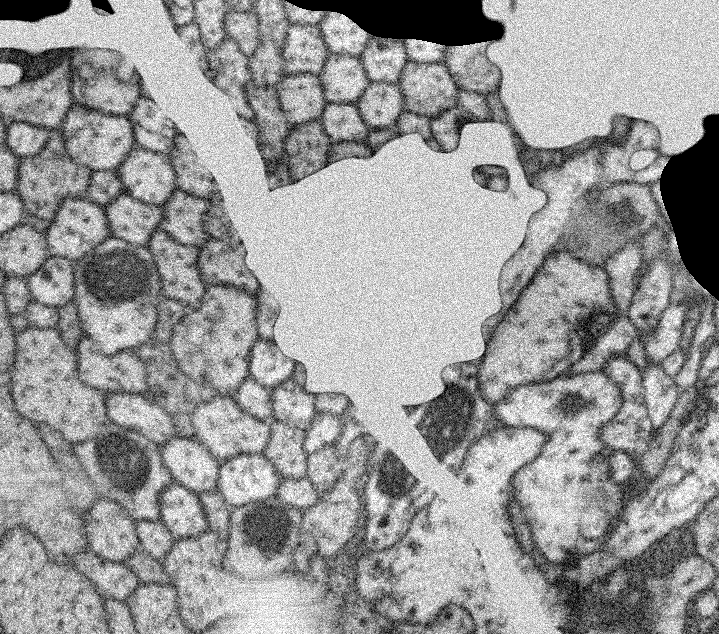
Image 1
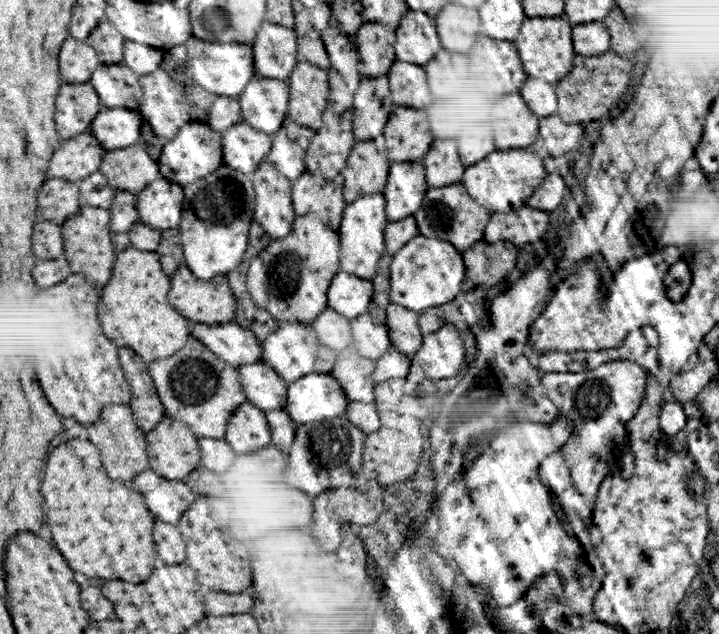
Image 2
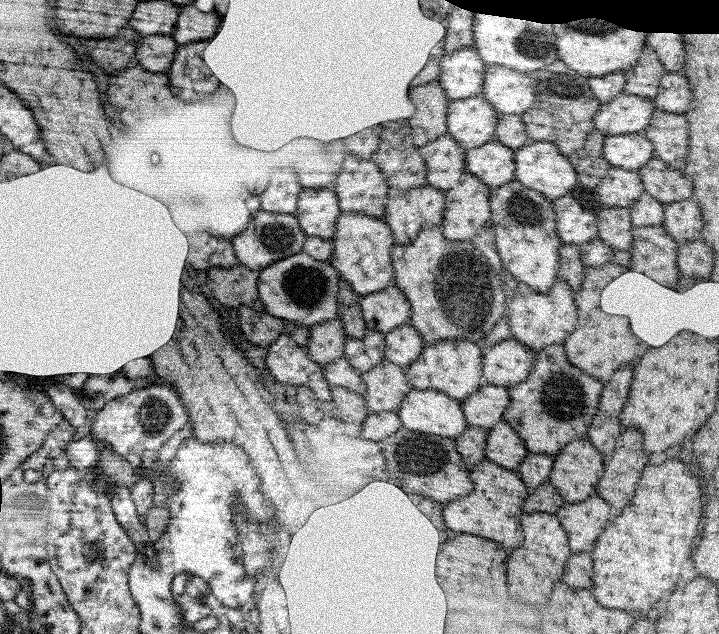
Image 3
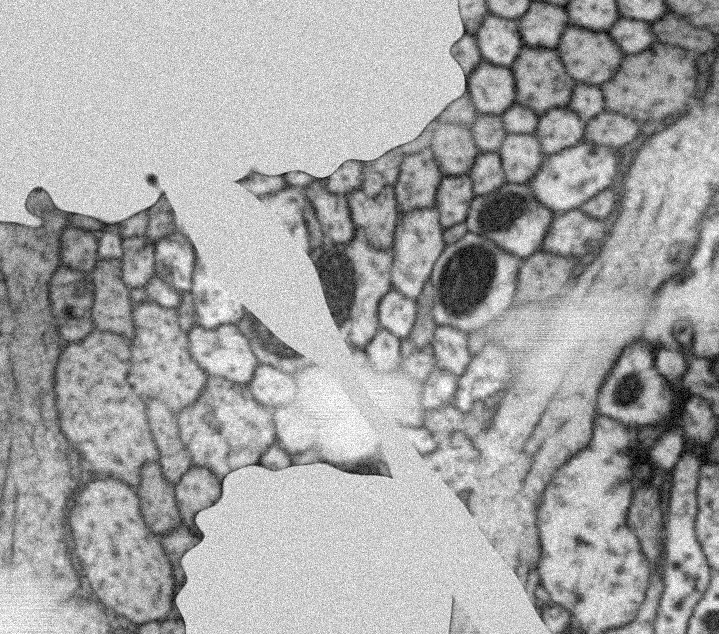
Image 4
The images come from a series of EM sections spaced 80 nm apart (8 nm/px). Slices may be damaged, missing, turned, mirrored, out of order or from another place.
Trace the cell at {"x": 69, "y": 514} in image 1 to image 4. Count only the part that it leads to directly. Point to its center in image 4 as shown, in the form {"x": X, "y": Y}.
{"x": 161, "y": 511}

